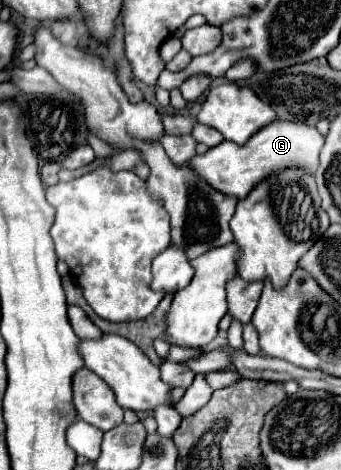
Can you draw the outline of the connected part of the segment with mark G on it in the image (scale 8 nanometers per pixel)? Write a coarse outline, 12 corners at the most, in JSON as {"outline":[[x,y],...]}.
{"outline":[[275,120],[247,144],[223,140],[187,164],[245,198],[277,168],[315,172],[323,136]]}

